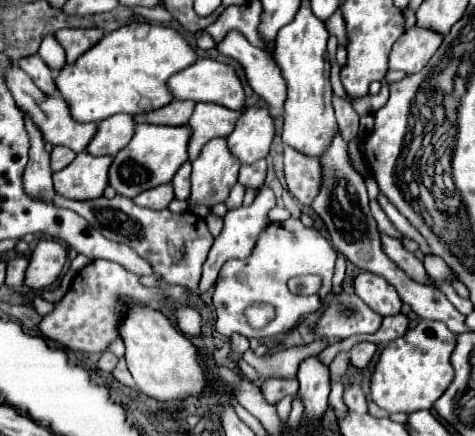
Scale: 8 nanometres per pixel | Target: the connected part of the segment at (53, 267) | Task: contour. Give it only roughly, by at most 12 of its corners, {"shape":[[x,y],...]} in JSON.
{"shape":[[41,240],[29,260],[25,284],[41,290],[57,282],[67,248]]}

